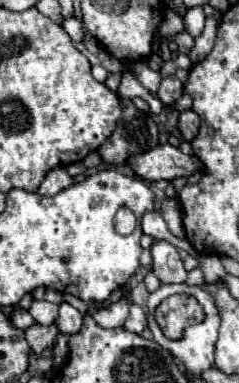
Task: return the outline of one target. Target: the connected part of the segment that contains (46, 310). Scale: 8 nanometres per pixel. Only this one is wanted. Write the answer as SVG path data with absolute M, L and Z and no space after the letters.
M32 301L30 315L40 325L52 325L58 319L58 305L48 303L48 301Z

